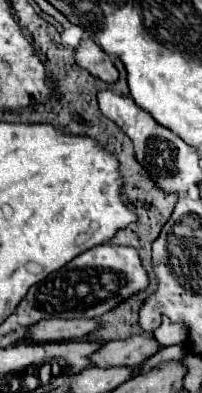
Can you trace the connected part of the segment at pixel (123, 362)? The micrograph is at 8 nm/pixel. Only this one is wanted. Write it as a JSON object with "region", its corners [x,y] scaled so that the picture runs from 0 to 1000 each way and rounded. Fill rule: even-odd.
{"region":[[[663,852],[624,868],[545,868],[505,873],[495,888],[475,888],[436,913],[465,934],[624,934],[624,929],[693,929],[743,903],[762,903],[792,888],[792,873],[752,858]]]}

